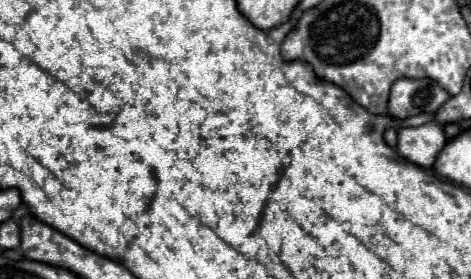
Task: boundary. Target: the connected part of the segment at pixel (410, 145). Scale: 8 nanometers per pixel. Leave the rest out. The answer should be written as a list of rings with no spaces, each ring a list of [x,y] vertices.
[[[427,122],[421,126],[403,126],[397,128],[397,152],[411,164],[419,164],[421,168],[431,168],[437,154],[445,146],[447,138],[443,126],[437,122]]]

